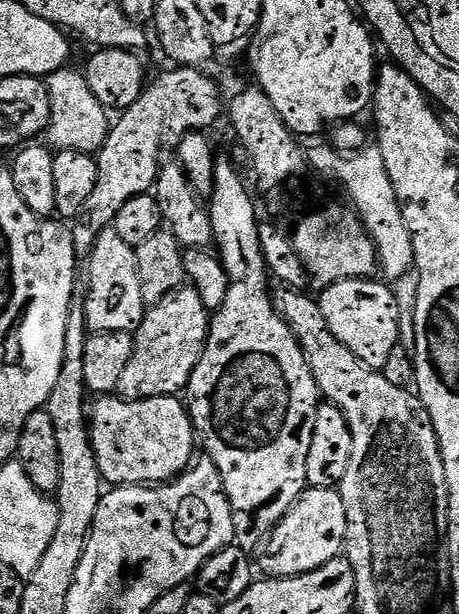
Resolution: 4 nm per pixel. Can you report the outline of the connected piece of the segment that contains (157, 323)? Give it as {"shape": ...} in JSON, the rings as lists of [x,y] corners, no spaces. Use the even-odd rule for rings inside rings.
{"shape":[[[190,285],[178,287],[160,303],[154,304],[133,332],[133,357],[129,357],[129,365],[125,365],[118,394],[124,400],[129,400],[152,399],[182,392],[193,369],[199,364],[203,347],[207,343],[208,326],[207,307]]]}

